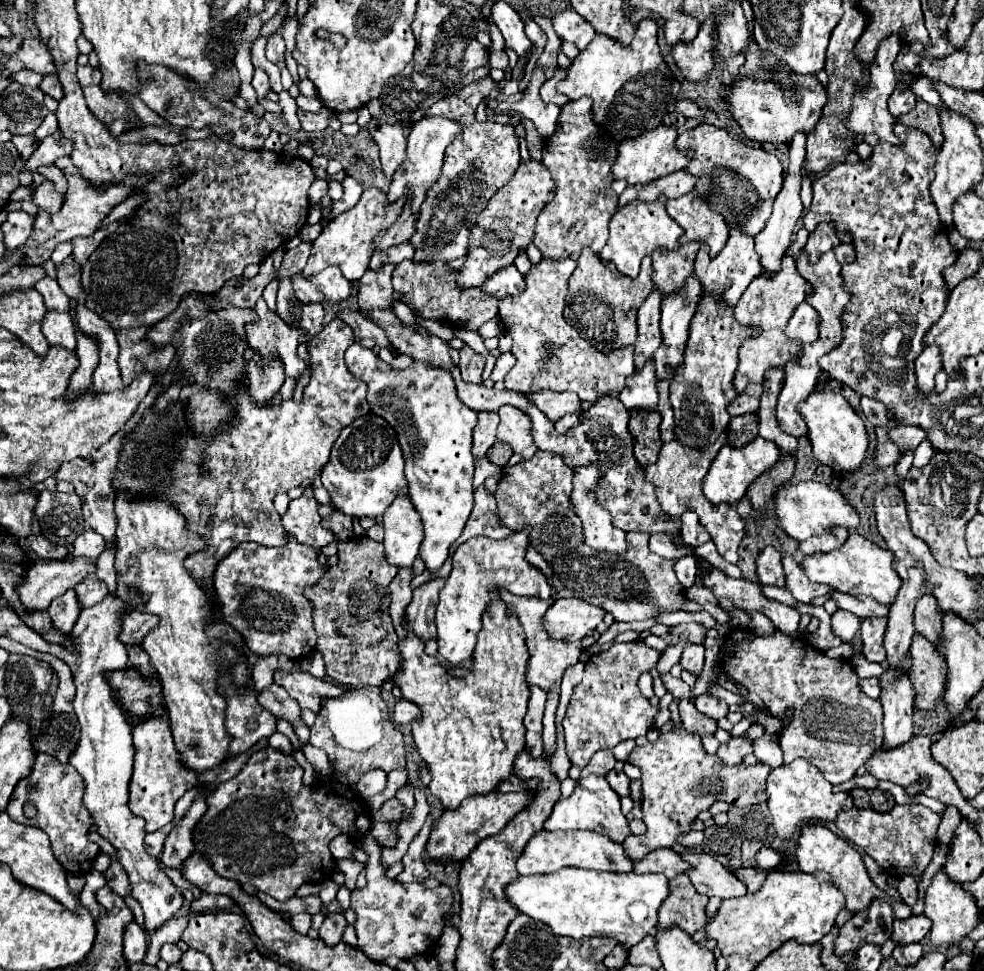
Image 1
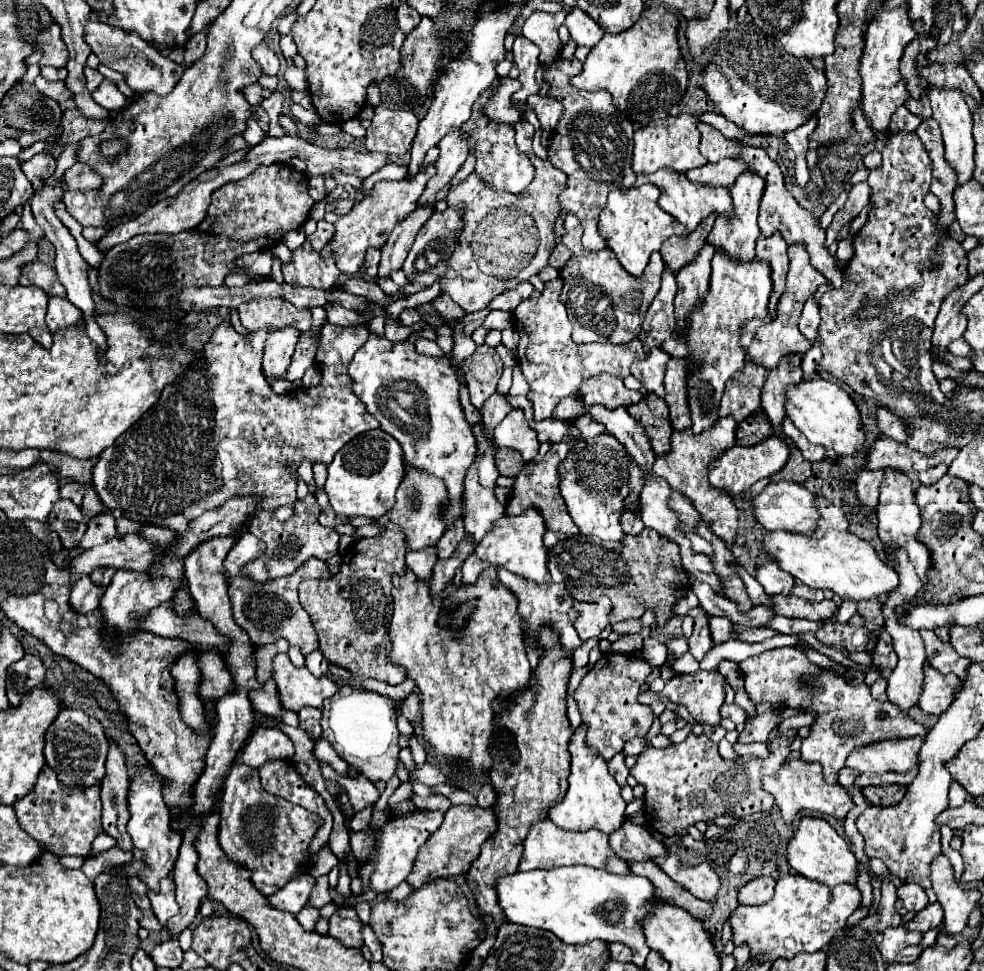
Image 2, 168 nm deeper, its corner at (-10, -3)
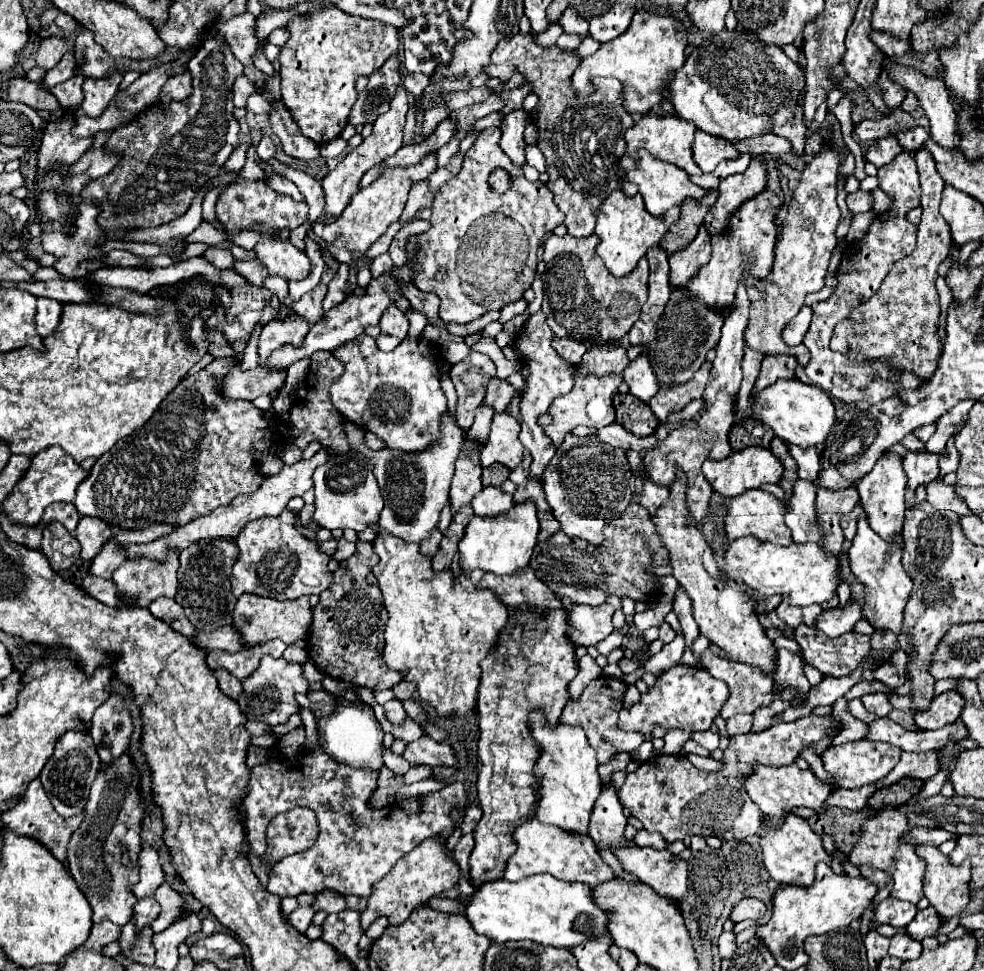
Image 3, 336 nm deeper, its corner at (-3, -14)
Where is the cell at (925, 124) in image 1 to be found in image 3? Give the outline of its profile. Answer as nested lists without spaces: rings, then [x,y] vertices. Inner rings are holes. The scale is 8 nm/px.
[[[922,149],[914,155],[918,163],[920,187],[922,187],[922,221],[918,225],[918,243],[916,249],[906,257],[894,263],[882,287],[872,295],[866,303],[856,307],[848,319],[838,323],[832,349],[844,353],[850,361],[878,361],[884,359],[898,371],[910,371],[922,379],[922,383],[930,381],[938,367],[938,359],[942,353],[940,337],[938,337],[938,293],[934,287],[934,279],[938,277],[938,265],[948,257],[950,251],[950,227],[942,219],[938,205],[944,189],[944,181],[936,171],[936,163],[932,155]]]

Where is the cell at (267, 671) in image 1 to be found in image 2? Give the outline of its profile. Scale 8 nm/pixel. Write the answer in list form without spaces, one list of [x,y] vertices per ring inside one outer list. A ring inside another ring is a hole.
[[[275,644],[259,646],[255,650],[255,656],[257,656],[257,680],[265,684],[267,680],[273,678],[273,656],[277,656],[277,646]]]

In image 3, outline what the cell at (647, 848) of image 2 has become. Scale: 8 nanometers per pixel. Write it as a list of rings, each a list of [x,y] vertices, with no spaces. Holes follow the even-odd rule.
[[[614,781],[602,785],[602,793],[594,803],[594,811],[590,815],[590,837],[596,841],[598,849],[618,849],[618,847],[634,847],[634,841],[622,837],[626,827],[626,817],[622,813],[622,805],[618,801]]]

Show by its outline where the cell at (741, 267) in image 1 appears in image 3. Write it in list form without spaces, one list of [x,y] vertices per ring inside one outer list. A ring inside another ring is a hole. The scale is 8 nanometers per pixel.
[[[752,159],[750,167],[740,175],[730,175],[720,183],[720,195],[712,209],[708,211],[704,225],[706,229],[716,235],[724,231],[730,215],[750,197],[758,195],[766,187],[766,167],[760,159]]]

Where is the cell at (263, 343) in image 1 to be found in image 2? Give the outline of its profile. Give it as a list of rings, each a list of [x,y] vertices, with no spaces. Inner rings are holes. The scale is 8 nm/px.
[[[257,298],[237,308],[243,326],[275,326],[277,330],[293,326],[299,334],[311,330],[311,312],[295,308],[287,300]]]

